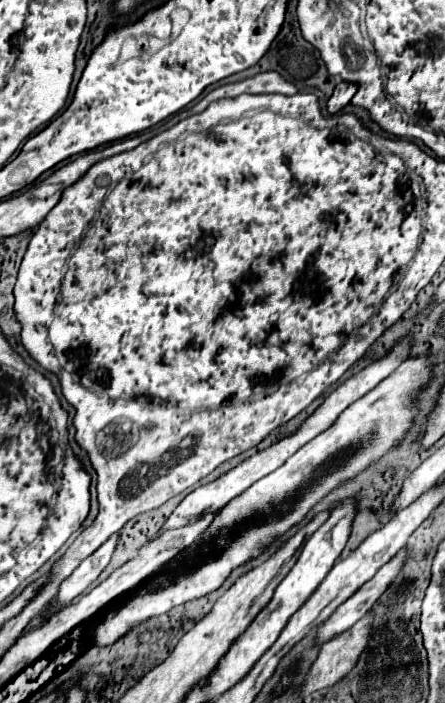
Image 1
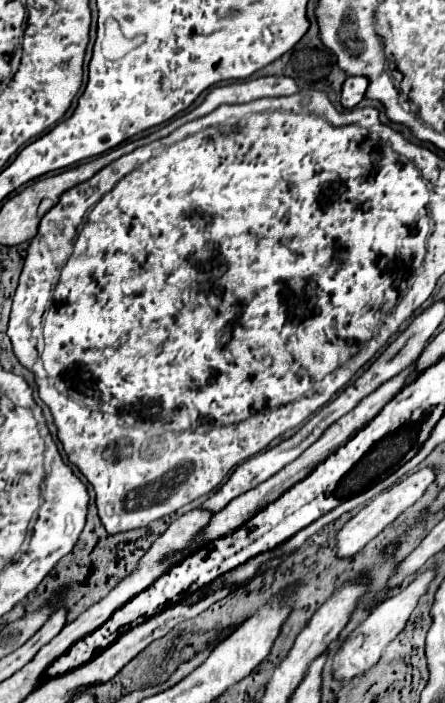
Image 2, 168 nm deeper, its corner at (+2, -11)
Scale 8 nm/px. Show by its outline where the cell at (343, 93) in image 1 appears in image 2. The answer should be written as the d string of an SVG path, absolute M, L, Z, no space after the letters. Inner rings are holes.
M361 75L357 77L347 77L345 85L343 85L343 91L341 91L341 103L345 109L353 109L365 95L367 91L367 85L369 81L363 79Z

